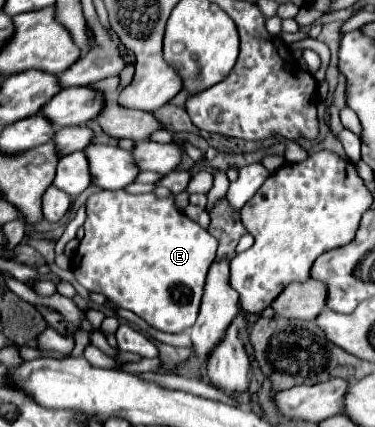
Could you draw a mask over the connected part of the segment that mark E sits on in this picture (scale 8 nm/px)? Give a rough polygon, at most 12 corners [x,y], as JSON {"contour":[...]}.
{"contour":[[174,195],[86,201],[76,279],[150,327],[196,323],[216,239]]}

